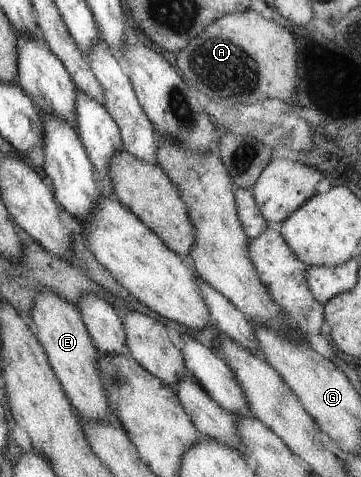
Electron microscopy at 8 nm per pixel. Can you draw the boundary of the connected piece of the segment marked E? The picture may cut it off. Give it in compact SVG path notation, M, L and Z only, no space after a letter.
M43 289L34 296L29 316L37 328L37 340L43 347L49 366L75 414L83 421L113 422L114 417L108 411L108 398L97 368L98 350L88 335L75 302Z

